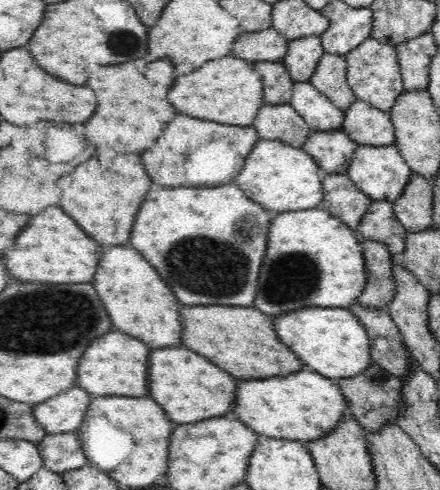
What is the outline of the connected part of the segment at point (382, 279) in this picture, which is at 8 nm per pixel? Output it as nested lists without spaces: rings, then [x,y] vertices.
[[[360,235],[357,238],[368,266],[368,283],[357,301],[364,307],[386,308],[396,290],[391,271],[394,255],[382,243],[364,239]]]

